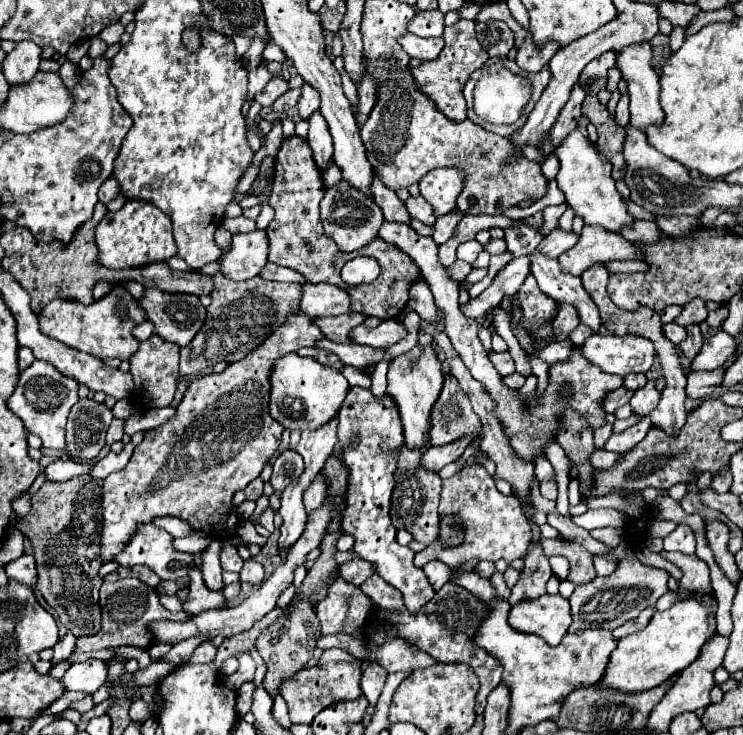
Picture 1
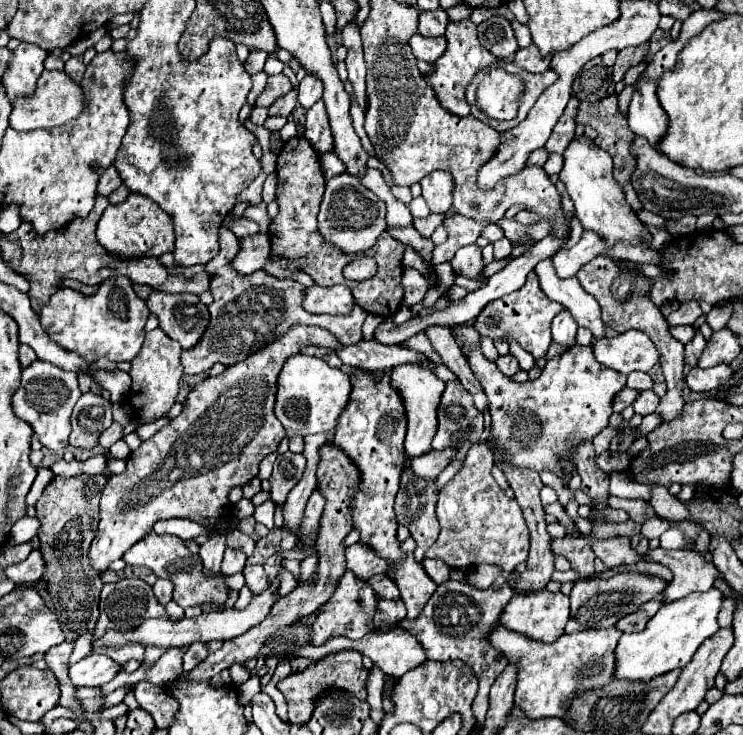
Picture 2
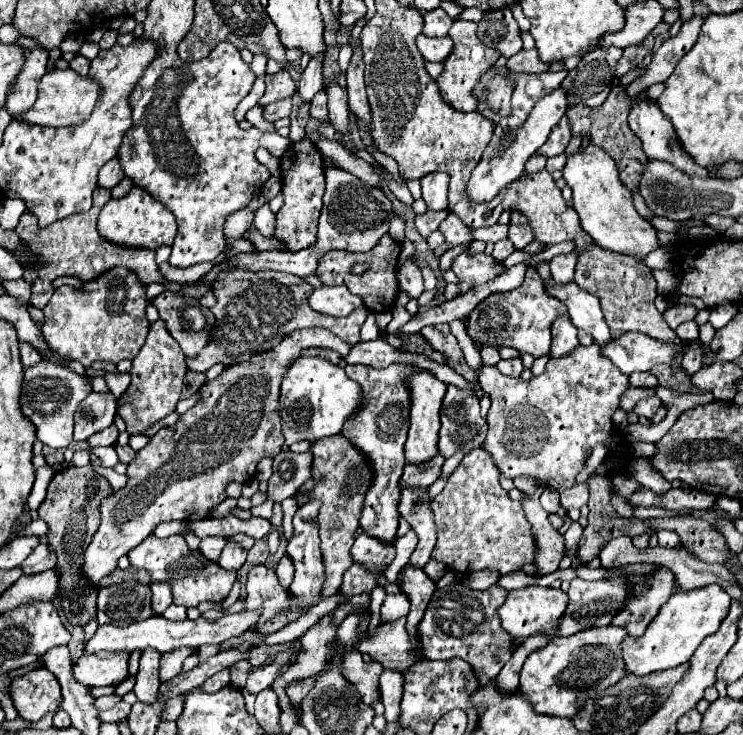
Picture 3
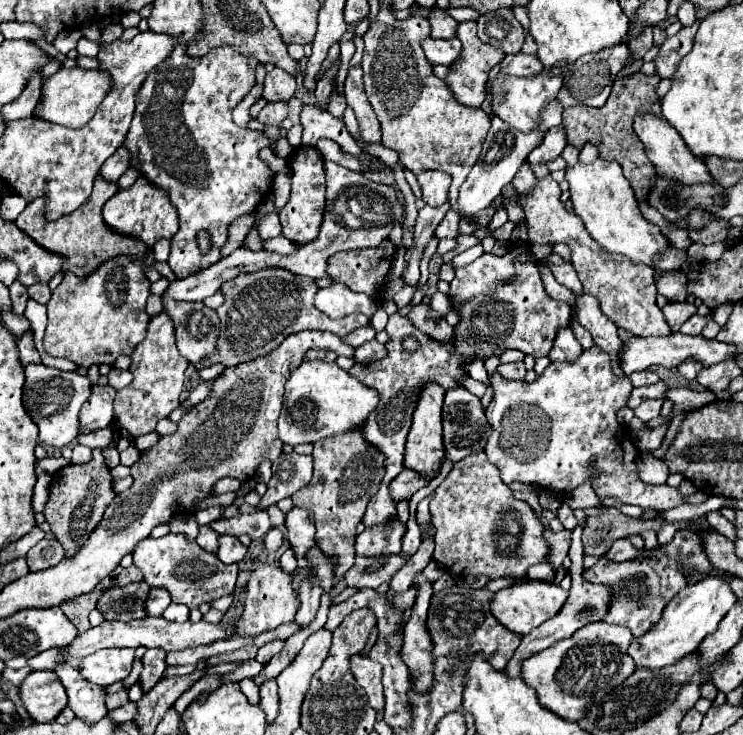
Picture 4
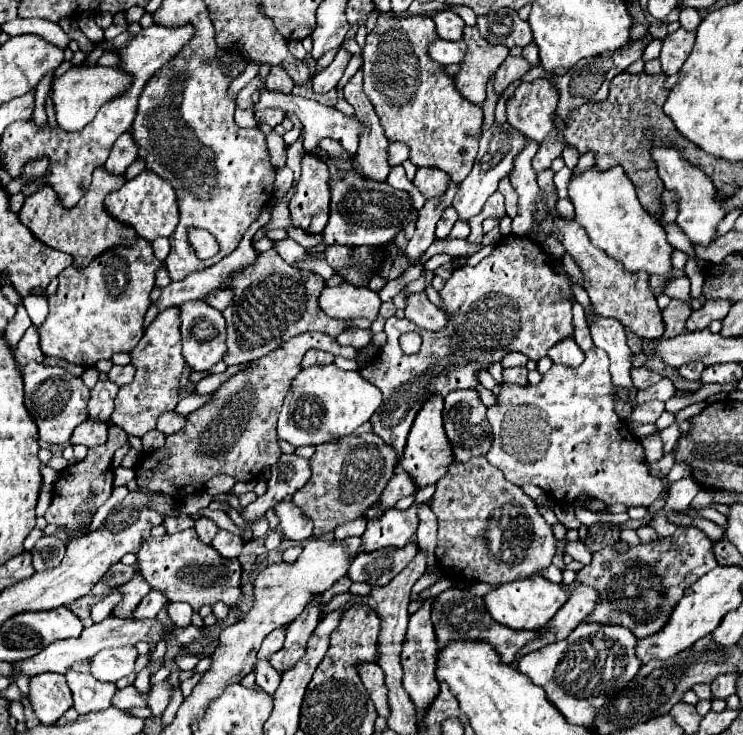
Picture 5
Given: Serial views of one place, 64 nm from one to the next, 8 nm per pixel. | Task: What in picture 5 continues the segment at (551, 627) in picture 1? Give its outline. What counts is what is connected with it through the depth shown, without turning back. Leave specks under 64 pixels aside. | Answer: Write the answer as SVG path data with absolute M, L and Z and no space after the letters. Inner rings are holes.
M530 576L526 580L500 584L496 590L488 592L484 600L486 600L488 612L496 622L514 630L538 630L566 604L568 594L560 588L560 584L554 584L542 576Z

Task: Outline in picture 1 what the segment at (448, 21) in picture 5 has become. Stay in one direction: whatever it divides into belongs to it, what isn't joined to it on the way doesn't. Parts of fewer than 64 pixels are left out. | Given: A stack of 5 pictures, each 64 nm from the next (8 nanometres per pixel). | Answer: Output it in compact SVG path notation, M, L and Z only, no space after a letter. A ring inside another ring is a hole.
M430 10L430 12L416 12L416 16L408 24L408 32L416 36L442 36L444 32L444 14L440 10Z

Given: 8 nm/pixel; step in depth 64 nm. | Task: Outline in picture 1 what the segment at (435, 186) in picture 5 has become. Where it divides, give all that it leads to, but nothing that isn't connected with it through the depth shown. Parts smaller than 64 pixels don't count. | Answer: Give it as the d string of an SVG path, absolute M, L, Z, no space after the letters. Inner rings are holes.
M436 168L418 182L420 194L430 202L436 216L456 210L456 198L464 188L464 178L460 168Z

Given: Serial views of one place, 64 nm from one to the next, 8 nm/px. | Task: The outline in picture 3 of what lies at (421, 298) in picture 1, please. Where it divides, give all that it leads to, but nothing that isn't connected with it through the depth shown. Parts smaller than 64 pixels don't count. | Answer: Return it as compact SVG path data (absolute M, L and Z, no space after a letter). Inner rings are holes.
M404 262L398 270L398 282L400 288L410 296L410 298L418 298L424 292L424 284L422 284L422 274L418 270L418 266L414 262Z

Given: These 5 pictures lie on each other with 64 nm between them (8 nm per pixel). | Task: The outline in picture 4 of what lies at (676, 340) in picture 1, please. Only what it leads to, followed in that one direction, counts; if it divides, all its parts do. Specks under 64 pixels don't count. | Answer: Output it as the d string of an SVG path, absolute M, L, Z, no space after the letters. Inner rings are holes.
M694 314L688 322L684 322L684 324L680 326L680 332L682 332L682 334L692 334L692 336L698 336L698 334L702 332L702 328L706 326L706 322L708 322L708 320L712 320L712 316L700 318L698 314Z

